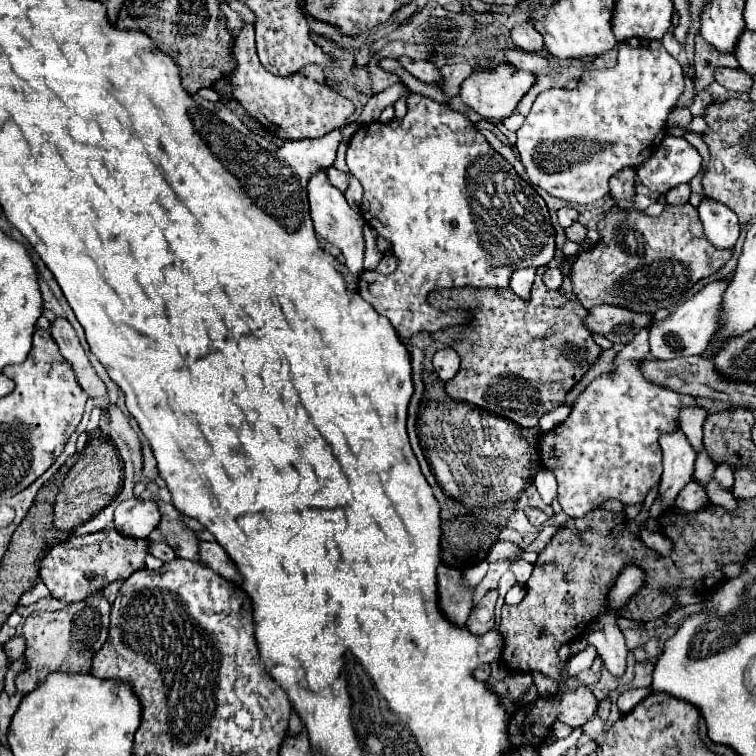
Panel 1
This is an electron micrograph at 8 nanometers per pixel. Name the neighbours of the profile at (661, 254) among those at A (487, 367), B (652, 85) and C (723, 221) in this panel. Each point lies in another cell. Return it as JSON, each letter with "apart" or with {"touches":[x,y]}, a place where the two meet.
{"A":{"touches":[580,303]},"B":{"touches":[615,174]},"C":{"touches":[706,235]}}

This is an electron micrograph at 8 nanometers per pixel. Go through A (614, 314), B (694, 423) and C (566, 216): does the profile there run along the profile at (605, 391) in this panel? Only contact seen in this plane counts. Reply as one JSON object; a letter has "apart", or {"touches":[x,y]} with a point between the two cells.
{"A":{"touches":[636,333]},"B":{"touches":[679,412]},"C":"apart"}

